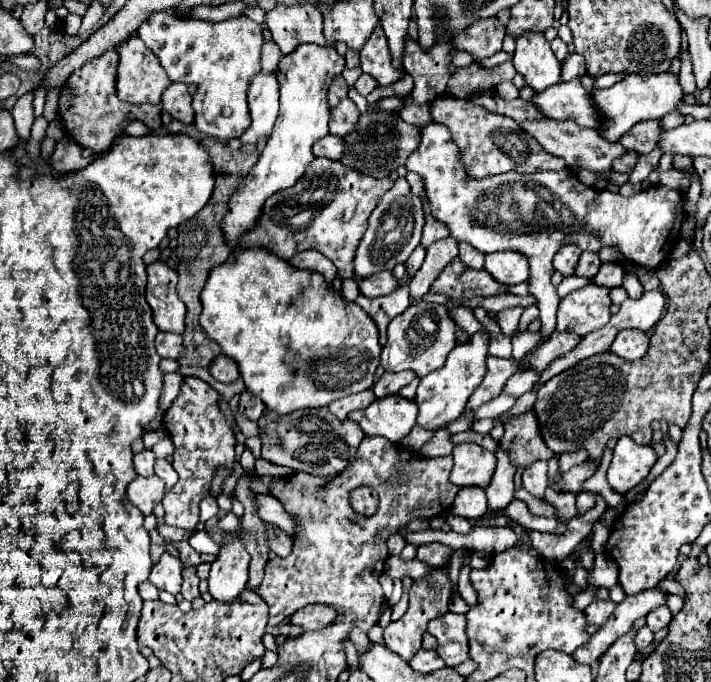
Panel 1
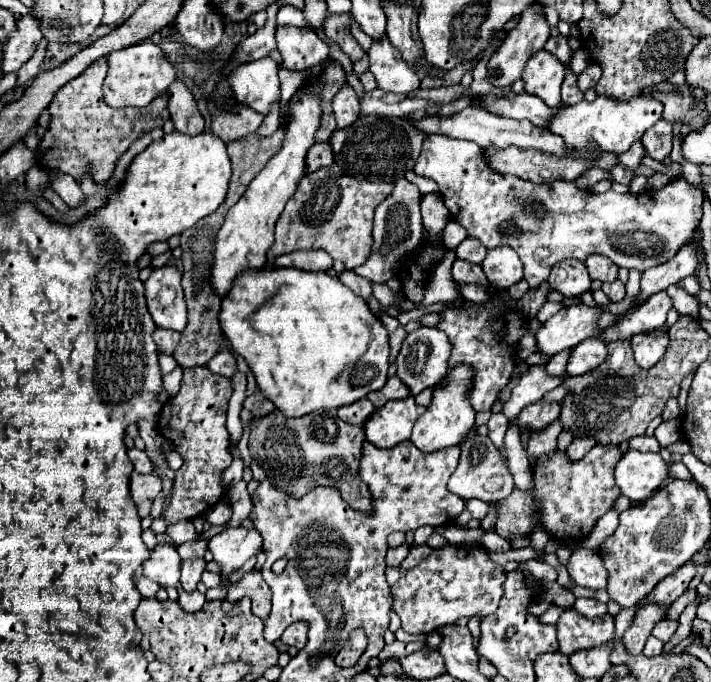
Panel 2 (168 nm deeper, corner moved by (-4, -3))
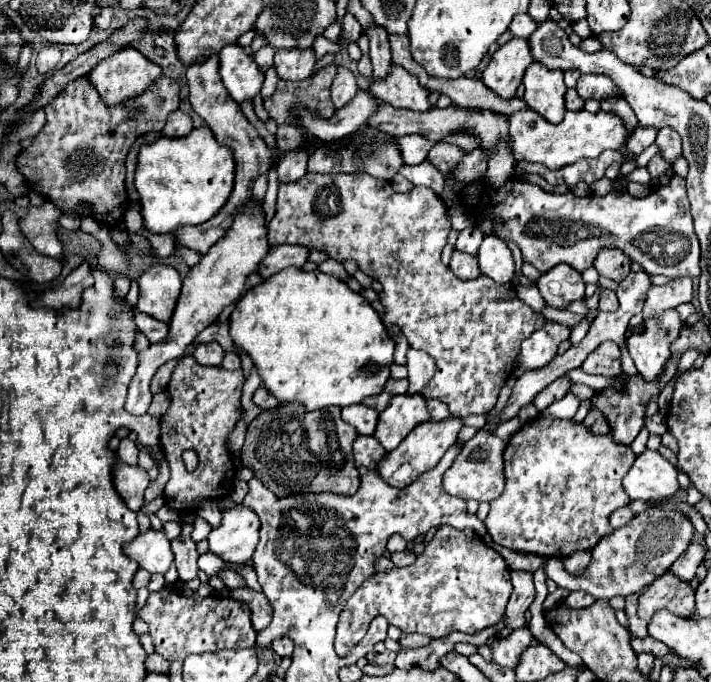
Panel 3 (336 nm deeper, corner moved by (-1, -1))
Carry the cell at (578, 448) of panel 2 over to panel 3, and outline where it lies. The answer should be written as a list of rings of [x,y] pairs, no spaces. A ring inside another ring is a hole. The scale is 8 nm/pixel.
[[[591,409],[591,411],[589,411],[589,415],[585,417],[585,425],[587,425],[593,433],[601,433],[601,435],[611,433],[609,423],[605,421],[605,417],[603,417],[603,413],[601,413],[599,409]]]

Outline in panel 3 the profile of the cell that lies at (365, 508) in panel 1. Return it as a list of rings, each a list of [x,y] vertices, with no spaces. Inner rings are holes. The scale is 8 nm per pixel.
[[[297,401],[281,403],[275,409],[261,411],[261,415],[249,425],[241,449],[241,461],[277,497],[311,491],[353,495],[359,489],[359,473],[351,453],[355,437],[357,431],[341,419],[341,407],[305,411]]]

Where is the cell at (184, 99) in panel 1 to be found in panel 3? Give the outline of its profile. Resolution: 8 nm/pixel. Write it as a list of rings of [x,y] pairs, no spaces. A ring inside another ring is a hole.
[[[173,111],[169,117],[167,117],[167,123],[165,127],[161,129],[161,135],[163,137],[183,137],[187,135],[189,131],[193,129],[193,121],[191,117],[185,113],[185,111]]]

